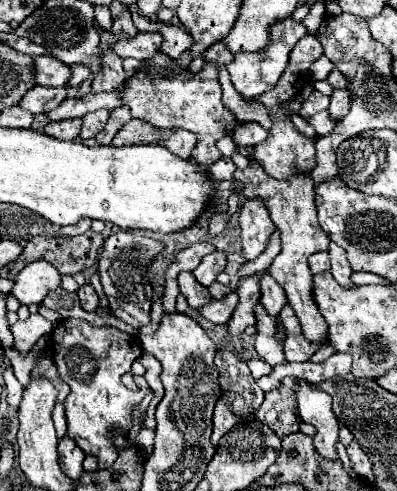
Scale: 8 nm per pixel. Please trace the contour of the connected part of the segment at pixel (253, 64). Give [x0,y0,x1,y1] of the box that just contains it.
[226,18,306,98]

